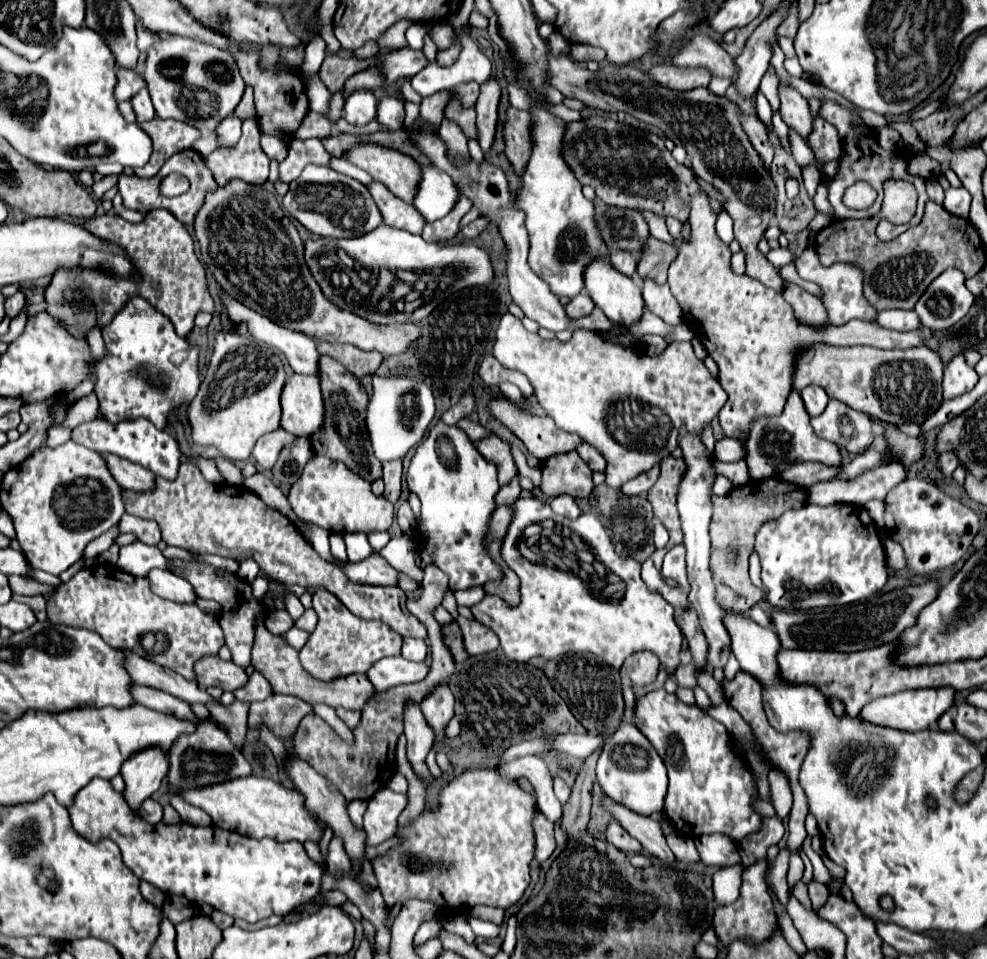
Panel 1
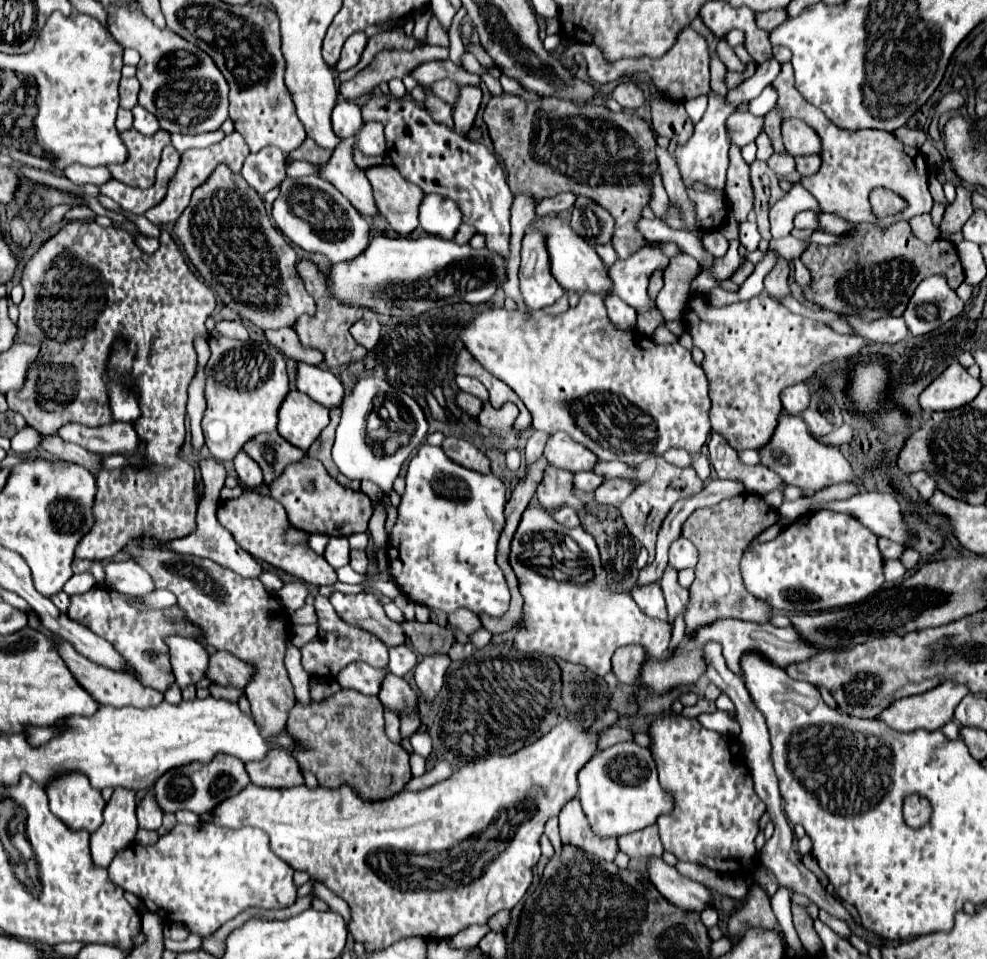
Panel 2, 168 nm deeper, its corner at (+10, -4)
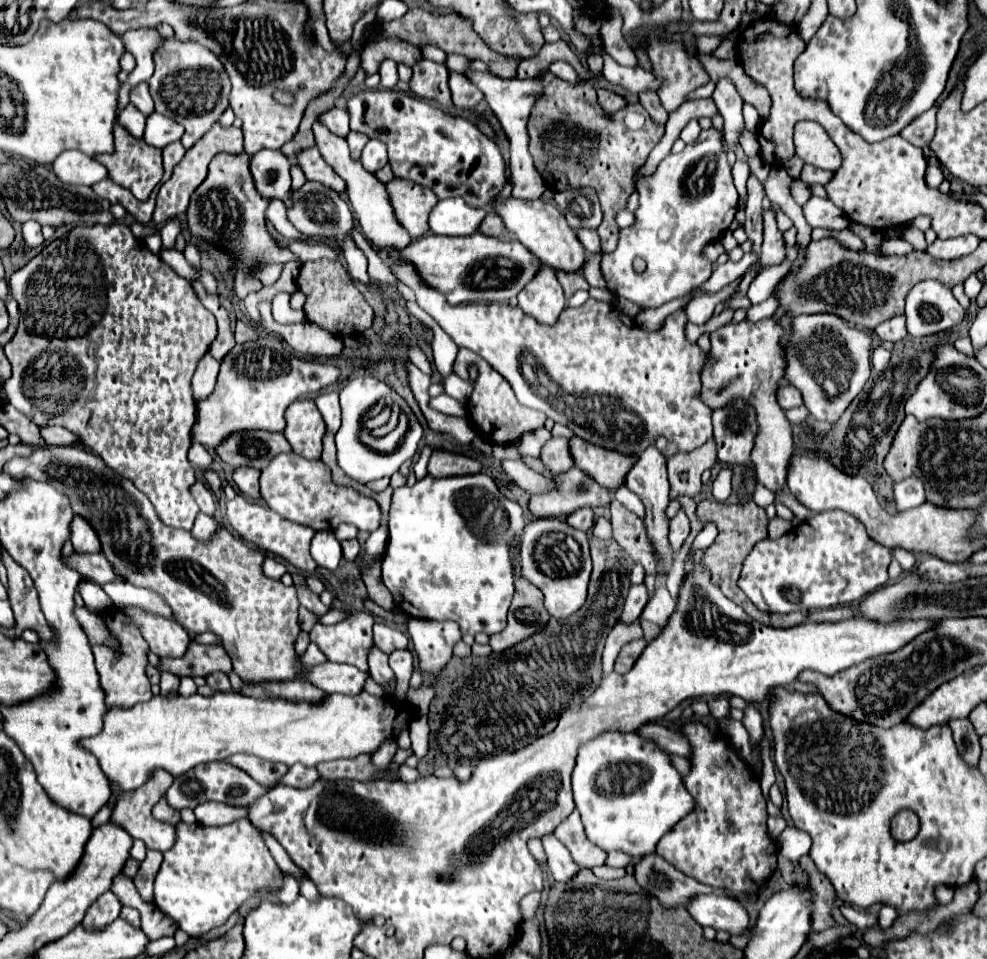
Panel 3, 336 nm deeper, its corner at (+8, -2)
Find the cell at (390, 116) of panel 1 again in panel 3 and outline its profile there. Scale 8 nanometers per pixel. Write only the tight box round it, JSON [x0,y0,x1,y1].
[362,140,388,172]

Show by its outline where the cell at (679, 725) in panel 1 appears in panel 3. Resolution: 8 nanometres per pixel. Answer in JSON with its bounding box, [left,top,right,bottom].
[656,722,776,902]

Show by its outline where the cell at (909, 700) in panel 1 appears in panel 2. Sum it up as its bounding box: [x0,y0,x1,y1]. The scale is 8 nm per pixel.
[878,682,970,732]

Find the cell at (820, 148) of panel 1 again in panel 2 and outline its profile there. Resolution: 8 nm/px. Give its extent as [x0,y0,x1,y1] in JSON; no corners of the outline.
[796,156,820,176]

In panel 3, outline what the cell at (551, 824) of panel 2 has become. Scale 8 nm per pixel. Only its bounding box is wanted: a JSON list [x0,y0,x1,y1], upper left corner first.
[542,834,578,882]

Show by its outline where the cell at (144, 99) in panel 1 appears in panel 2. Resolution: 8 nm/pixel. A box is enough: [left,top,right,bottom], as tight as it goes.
[132,106,160,136]

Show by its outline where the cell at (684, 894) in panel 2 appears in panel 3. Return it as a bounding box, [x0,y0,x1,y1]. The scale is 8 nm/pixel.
[686,894,750,934]

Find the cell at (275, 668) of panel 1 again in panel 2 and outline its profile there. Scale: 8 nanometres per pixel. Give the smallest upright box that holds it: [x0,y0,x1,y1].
[206,652,252,690]

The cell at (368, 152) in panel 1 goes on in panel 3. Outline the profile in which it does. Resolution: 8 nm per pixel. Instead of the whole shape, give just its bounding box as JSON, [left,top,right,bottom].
[386,178,438,238]

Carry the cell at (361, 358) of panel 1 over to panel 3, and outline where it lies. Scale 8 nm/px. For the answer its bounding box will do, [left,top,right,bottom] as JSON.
[298,259,374,336]

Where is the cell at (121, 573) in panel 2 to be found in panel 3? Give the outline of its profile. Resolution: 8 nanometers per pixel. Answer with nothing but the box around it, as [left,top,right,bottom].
[64,552,120,584]

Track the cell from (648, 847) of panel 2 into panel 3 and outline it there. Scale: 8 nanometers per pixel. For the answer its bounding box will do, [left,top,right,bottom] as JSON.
[606,850,632,866]

